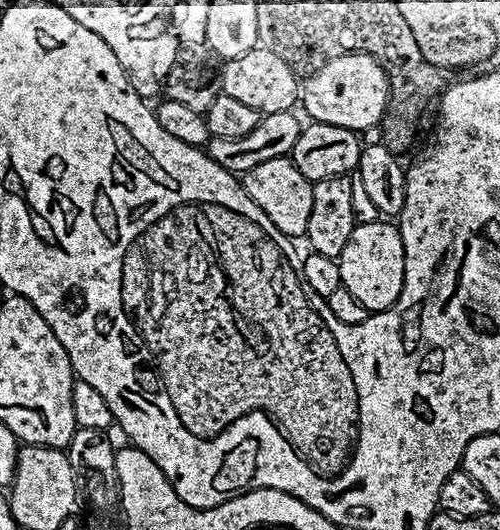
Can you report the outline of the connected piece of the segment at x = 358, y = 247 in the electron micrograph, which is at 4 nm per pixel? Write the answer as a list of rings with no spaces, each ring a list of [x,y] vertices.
[[[390,221],[358,223],[344,253],[338,259],[342,285],[366,307],[367,312],[383,311],[398,300],[402,292],[404,277],[404,241],[397,226]]]

